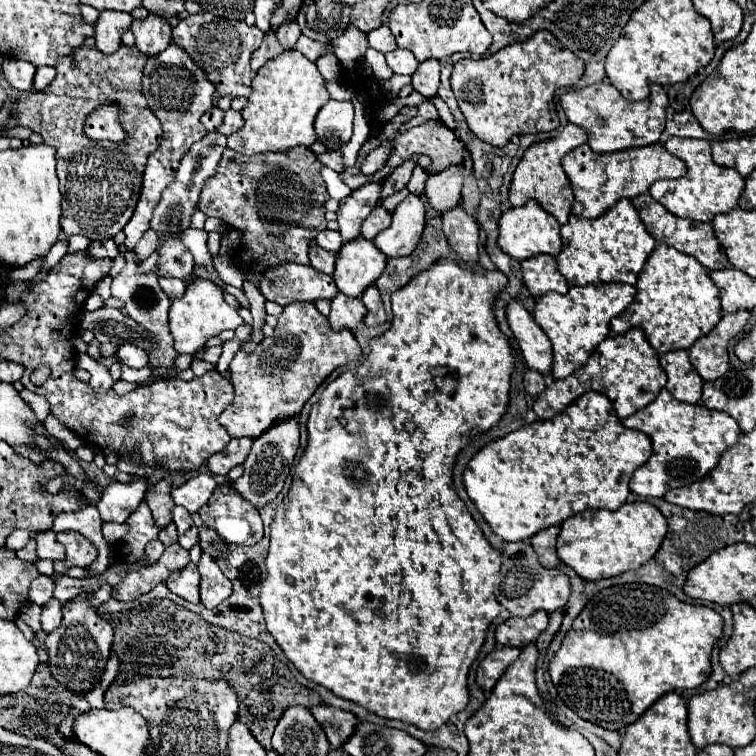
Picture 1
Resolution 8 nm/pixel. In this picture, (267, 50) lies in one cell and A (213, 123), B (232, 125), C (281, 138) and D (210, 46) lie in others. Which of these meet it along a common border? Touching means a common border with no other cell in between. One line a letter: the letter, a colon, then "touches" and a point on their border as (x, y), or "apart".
A: apart
B: apart
C: touches (268, 60)
D: touches (254, 51)

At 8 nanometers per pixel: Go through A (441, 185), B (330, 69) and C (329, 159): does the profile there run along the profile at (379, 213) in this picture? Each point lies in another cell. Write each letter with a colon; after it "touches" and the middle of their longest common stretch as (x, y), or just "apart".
A: apart
B: apart
C: apart

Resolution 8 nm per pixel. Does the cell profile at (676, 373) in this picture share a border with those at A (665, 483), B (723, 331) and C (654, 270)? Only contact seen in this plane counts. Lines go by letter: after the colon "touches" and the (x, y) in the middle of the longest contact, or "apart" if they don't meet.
A: touches (679, 399)
B: touches (694, 366)
C: touches (674, 349)

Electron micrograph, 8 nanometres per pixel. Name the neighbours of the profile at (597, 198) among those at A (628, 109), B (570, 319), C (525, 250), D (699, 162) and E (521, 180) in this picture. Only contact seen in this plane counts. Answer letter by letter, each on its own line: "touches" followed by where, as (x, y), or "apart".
A: touches (619, 150)
B: apart
C: apart
D: touches (671, 178)
E: touches (566, 174)

